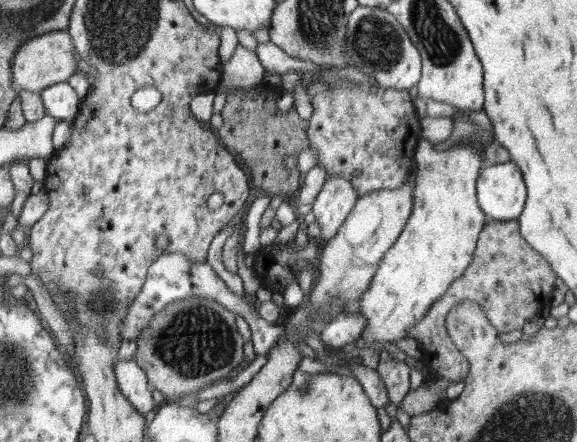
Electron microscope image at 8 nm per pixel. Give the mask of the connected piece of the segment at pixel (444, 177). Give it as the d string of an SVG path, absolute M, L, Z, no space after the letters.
M423 138L415 151L416 185L412 190L412 213L373 277L373 283L360 297L359 311L366 316L366 327L356 347L378 350L376 342L406 338L406 330L418 322L430 306L442 297L470 265L486 214L480 209L476 181L484 168L479 148L461 142L444 151L434 149Z

